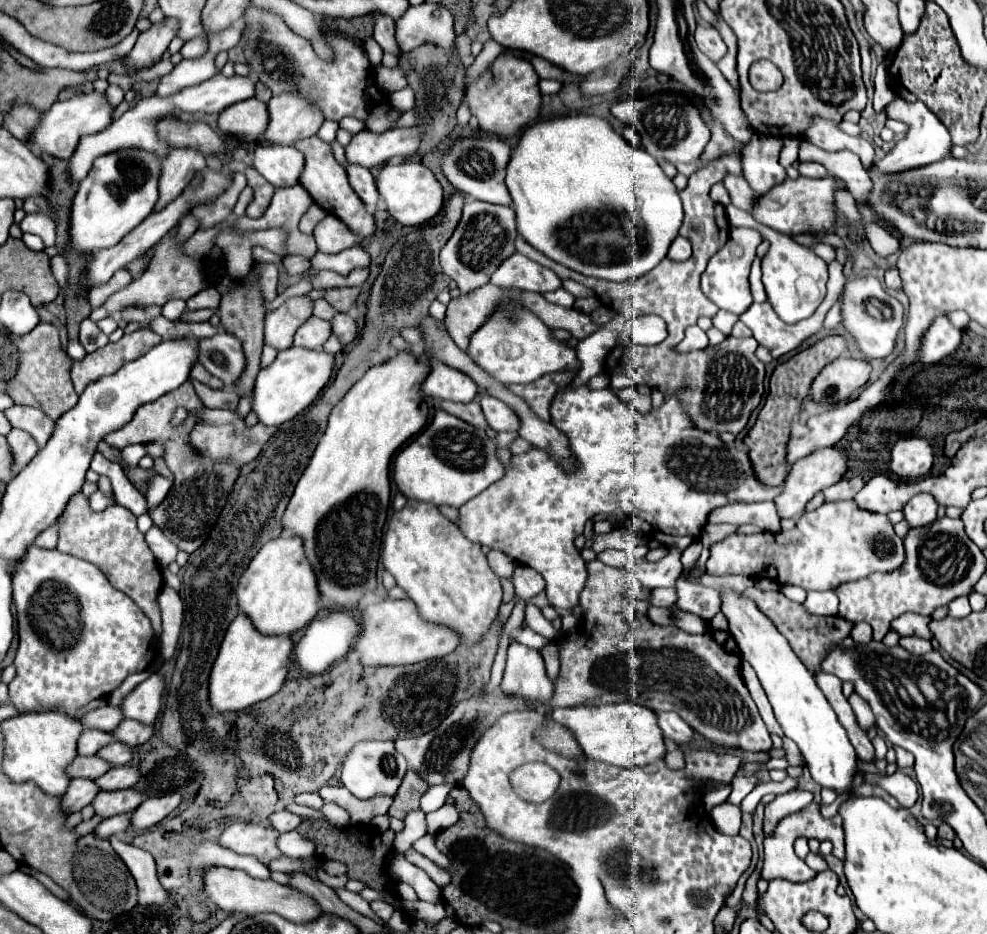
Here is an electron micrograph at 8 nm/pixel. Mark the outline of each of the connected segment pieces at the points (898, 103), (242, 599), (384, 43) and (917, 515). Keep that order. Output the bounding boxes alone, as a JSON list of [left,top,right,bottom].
[[873,97,951,173],[237,535,321,635],[375,15,401,57],[903,493,939,527]]

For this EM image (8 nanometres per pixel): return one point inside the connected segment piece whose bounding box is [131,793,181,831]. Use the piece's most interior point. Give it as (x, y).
(151, 811)

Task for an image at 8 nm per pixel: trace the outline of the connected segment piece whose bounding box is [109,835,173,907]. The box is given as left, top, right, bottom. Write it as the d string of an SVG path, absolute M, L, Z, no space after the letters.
M117 835L109 837L113 849L119 853L119 857L125 861L127 869L131 871L131 875L137 881L137 889L139 889L139 903L141 905L161 905L161 907L173 907L167 905L169 903L169 895L167 891L163 891L159 879L157 879L157 865L155 859L149 851L139 849L131 843L125 843L121 839L117 839Z

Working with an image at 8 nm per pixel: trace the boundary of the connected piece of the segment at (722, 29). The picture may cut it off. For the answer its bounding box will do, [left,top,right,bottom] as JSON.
[717,15,741,94]

